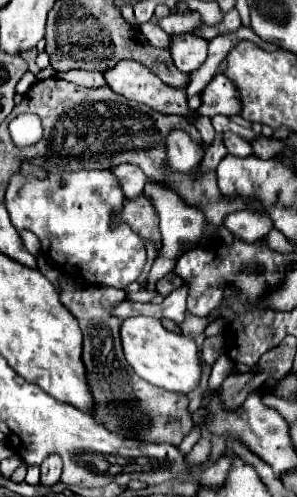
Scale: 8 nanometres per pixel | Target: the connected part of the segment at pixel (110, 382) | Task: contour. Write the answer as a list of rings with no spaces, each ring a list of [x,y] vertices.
[[[61,277],[61,303],[75,315],[83,331],[83,365],[87,373],[87,385],[93,397],[93,419],[107,427],[111,433],[121,433],[127,439],[139,443],[171,443],[179,445],[185,435],[193,429],[191,415],[187,411],[187,397],[155,387],[135,375],[131,365],[125,361],[119,339],[119,319],[107,315],[111,303],[125,299],[125,291],[115,287],[91,285],[77,291],[71,279]]]

